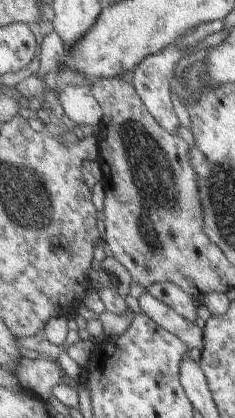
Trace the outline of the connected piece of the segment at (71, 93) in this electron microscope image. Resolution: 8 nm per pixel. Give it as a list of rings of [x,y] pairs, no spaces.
[[[63,85],[58,89],[62,110],[74,124],[94,126],[101,120],[101,108],[88,87]]]

